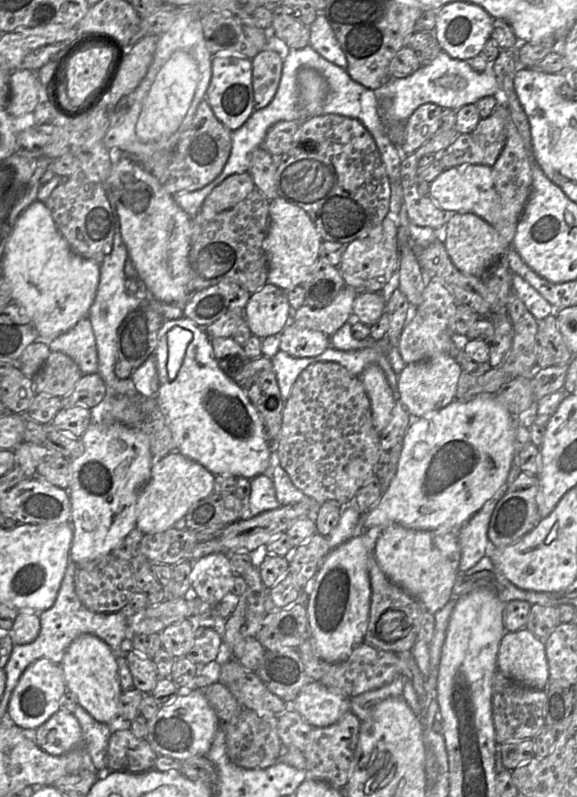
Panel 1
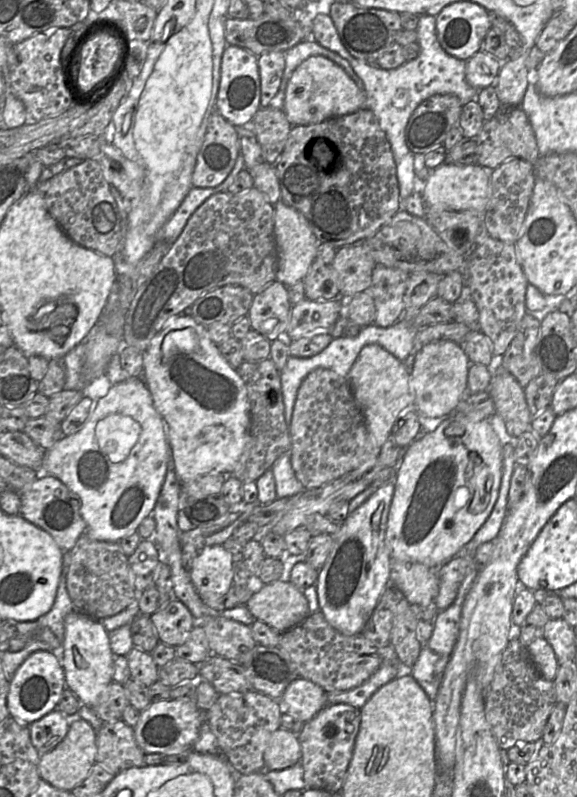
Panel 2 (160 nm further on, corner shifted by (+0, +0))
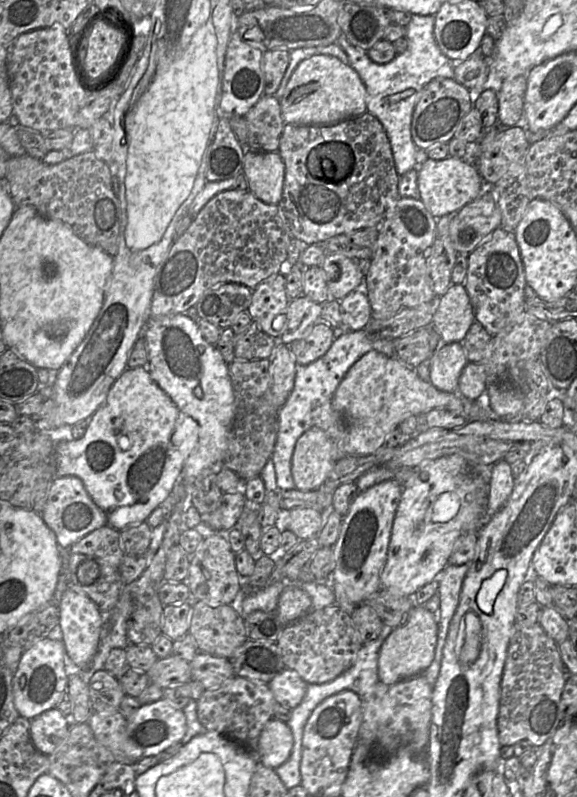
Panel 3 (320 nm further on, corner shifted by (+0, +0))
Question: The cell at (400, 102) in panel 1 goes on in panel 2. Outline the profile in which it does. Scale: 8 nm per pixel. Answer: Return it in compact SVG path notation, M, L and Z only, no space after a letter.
M316 15L311 28L311 38L322 47L345 59L354 73L362 80L366 95L366 106L364 108L368 108L374 113L381 129L385 132L393 153L401 200L406 199L418 189L414 169L415 154L408 148L405 140L406 126L414 110L421 102L433 95L451 94L458 97L464 105L471 100L476 101L476 95L479 91L471 87L465 79L466 61L448 55L439 44L434 16L420 15L415 31L417 43L420 47L417 57L411 61L406 61L398 68L384 70L376 65L354 58L342 44L329 15Z

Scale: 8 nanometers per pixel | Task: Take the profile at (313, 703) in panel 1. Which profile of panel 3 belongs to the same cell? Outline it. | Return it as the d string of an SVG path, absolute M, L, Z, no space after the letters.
M287 668L268 683L276 702L289 710L293 710L302 702L307 685L297 672Z

